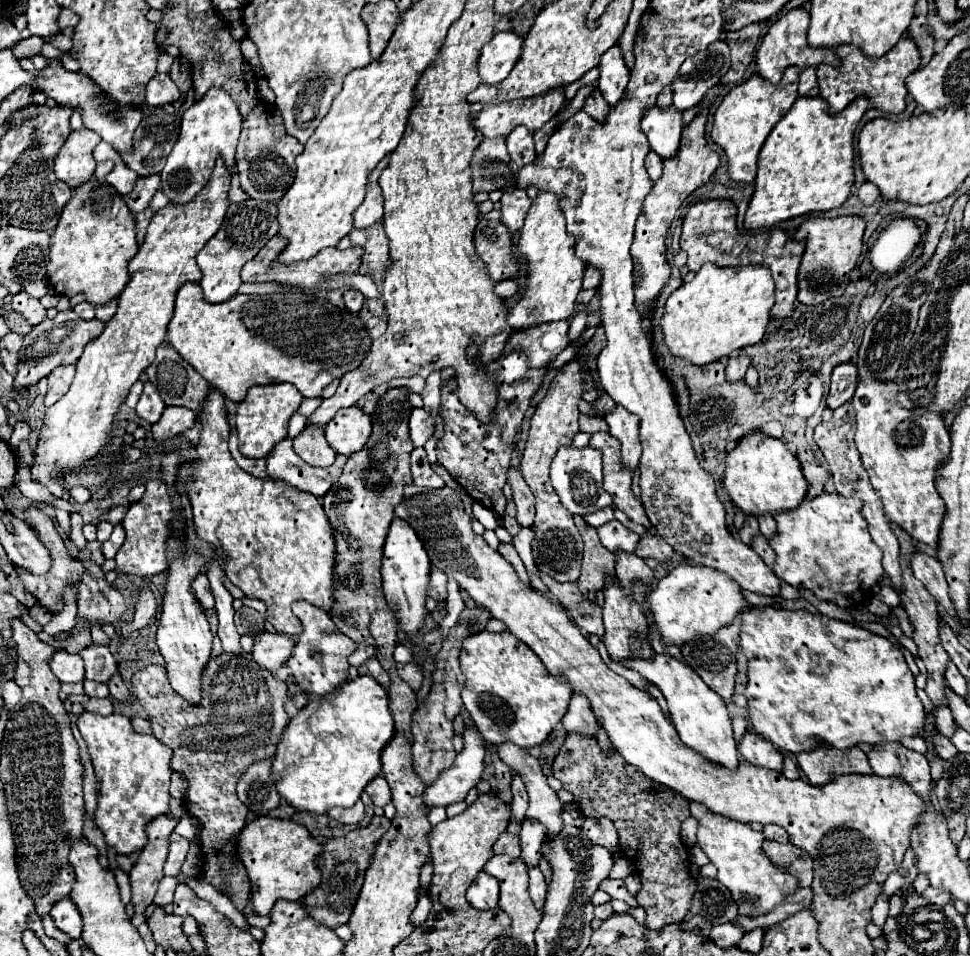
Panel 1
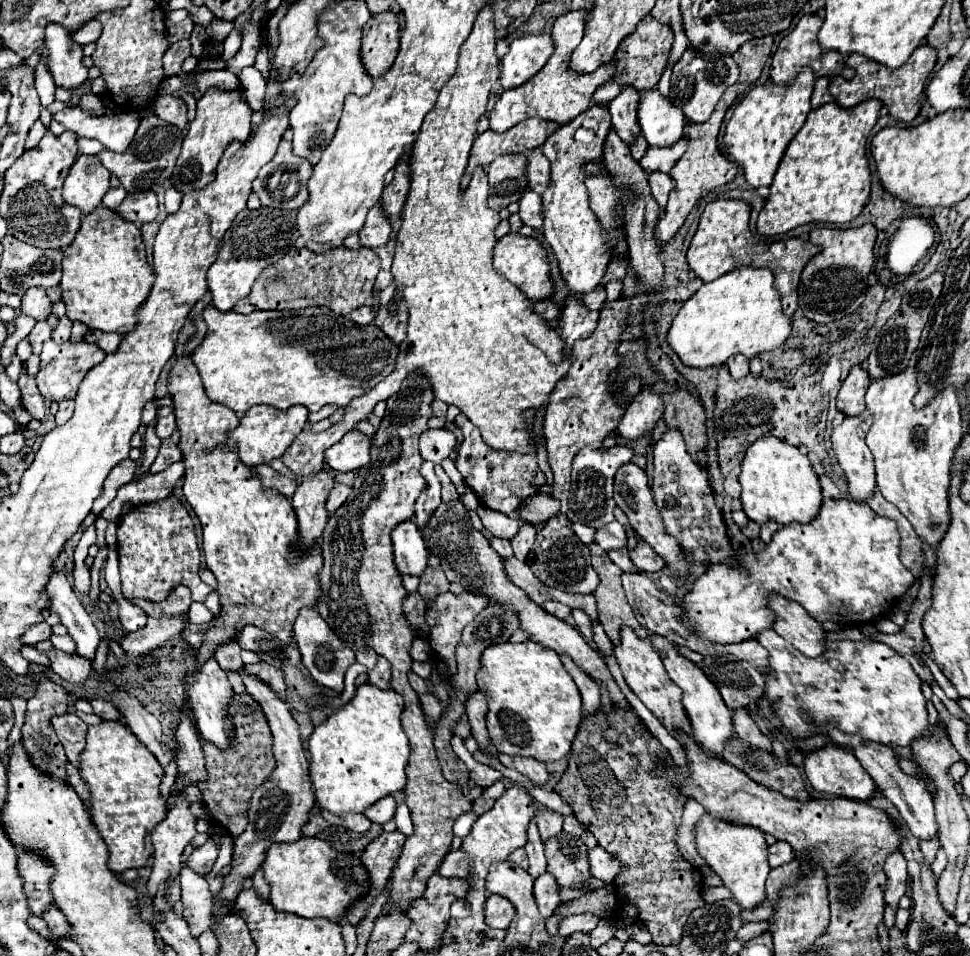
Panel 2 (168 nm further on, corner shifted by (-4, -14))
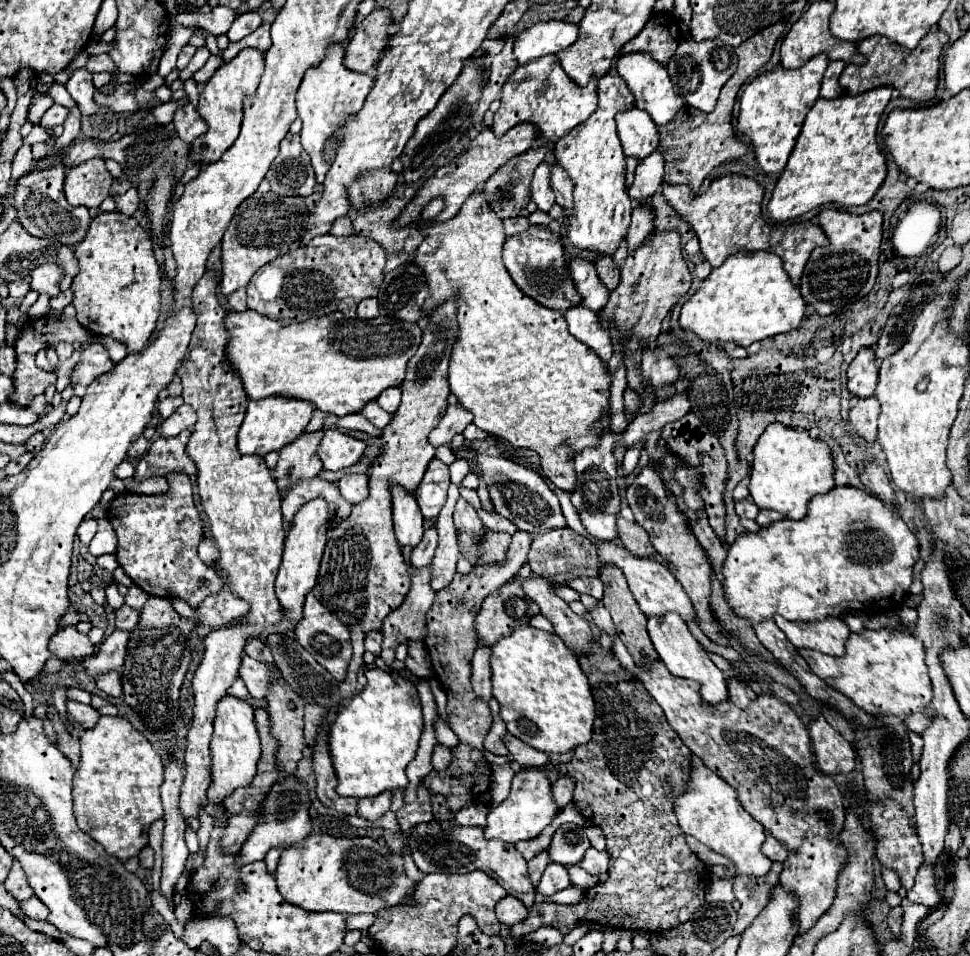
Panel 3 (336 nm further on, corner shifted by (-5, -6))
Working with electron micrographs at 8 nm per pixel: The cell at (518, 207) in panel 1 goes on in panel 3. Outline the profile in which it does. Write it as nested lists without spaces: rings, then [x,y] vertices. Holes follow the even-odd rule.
[[[542,162],[536,168],[530,194],[532,194],[532,200],[536,202],[538,210],[548,212],[554,206],[554,192],[550,188],[550,162]]]

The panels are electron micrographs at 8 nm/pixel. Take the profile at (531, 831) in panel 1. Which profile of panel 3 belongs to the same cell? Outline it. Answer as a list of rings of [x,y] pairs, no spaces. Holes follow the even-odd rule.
[[[562,776],[552,784],[552,796],[554,802],[558,804],[558,810],[562,810],[566,804],[572,802],[572,778],[570,776]]]

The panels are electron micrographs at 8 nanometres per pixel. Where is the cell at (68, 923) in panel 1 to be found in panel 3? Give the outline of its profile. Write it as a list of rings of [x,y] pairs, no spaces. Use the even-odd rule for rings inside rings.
[[[32,896],[32,898],[26,900],[26,902],[22,902],[20,908],[22,908],[30,918],[36,918],[36,920],[46,920],[48,914],[50,914],[50,910],[48,910],[36,896]]]

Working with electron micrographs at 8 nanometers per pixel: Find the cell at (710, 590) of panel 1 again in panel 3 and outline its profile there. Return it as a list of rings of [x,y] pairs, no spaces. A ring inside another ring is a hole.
[[[836,486],[808,502],[804,520],[778,520],[756,534],[740,534],[728,548],[728,556],[722,564],[722,590],[732,614],[738,618],[762,622],[780,614],[792,622],[812,622],[824,620],[826,616],[842,616],[846,610],[868,612],[874,608],[896,608],[908,594],[916,560],[918,538],[908,530],[898,512],[890,510],[864,490]]]

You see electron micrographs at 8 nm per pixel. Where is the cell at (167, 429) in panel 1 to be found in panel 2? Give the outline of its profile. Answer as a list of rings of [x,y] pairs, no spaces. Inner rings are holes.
[[[173,432],[171,438],[167,438],[163,444],[161,444],[161,450],[159,450],[159,456],[155,458],[153,466],[151,466],[151,472],[157,474],[157,472],[163,472],[165,468],[169,468],[173,462],[179,462],[181,460],[181,450],[179,450],[179,432]]]

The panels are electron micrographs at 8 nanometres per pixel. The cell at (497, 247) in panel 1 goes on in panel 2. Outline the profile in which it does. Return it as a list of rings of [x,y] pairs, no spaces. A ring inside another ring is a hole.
[[[517,232],[503,236],[495,246],[493,266],[511,284],[515,284],[521,292],[525,292],[527,298],[531,298],[533,302],[547,300],[547,298],[553,296],[553,282],[551,282],[551,272],[549,272],[551,266],[549,266],[549,260],[547,260],[547,252],[537,238],[529,238],[529,236],[517,234]]]

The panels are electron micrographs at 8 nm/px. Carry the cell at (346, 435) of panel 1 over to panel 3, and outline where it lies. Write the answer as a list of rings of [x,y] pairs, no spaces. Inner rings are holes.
[[[326,430],[318,448],[318,456],[326,470],[340,470],[360,462],[364,450],[366,450],[364,440],[352,438],[350,434],[344,434],[340,430]]]

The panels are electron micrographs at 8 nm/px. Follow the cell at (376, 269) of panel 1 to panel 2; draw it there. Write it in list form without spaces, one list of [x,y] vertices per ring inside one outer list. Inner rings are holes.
[[[381,200],[377,202],[368,212],[367,220],[359,232],[361,246],[365,248],[379,248],[385,246],[391,234],[390,219],[381,211]]]

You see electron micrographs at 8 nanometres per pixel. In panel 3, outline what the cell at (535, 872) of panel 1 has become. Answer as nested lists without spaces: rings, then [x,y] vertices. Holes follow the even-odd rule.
[[[550,862],[542,874],[540,884],[536,886],[536,892],[550,898],[552,894],[556,894],[558,890],[564,890],[566,886],[570,886],[570,878],[568,878],[566,868],[562,868],[562,864]]]

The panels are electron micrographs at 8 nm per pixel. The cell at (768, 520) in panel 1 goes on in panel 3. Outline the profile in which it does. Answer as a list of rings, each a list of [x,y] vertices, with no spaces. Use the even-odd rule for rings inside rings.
[[[760,510],[760,514],[756,516],[756,522],[758,522],[762,528],[766,528],[766,526],[770,526],[772,522],[782,520],[782,518],[784,518],[784,516],[778,514],[778,512],[772,512],[772,510]]]

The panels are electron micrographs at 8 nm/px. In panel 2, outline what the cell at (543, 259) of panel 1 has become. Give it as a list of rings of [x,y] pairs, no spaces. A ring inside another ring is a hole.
[[[593,104],[587,112],[577,116],[573,124],[565,124],[565,128],[553,132],[543,144],[543,154],[551,162],[551,184],[543,194],[543,238],[553,248],[569,290],[573,294],[579,292],[579,296],[591,292],[601,284],[601,278],[611,260],[609,256],[613,254],[613,250],[609,248],[609,234],[603,230],[597,216],[589,208],[589,192],[585,188],[587,174],[583,168],[589,162],[603,164],[603,144],[609,130],[611,116],[607,104]],[[581,126],[591,126],[591,142],[577,140],[577,130]]]

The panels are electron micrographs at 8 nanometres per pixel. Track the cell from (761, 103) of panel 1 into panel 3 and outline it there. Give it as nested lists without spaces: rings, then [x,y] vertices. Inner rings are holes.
[[[812,56],[798,70],[784,70],[782,66],[758,74],[740,96],[740,114],[736,120],[736,134],[754,146],[756,162],[766,174],[780,174],[796,144],[806,114],[818,98],[824,70],[828,66],[826,56]]]

